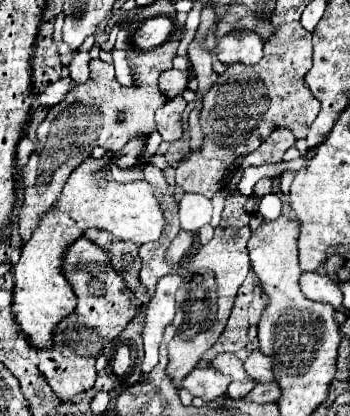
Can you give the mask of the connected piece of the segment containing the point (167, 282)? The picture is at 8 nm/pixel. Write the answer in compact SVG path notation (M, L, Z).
M179 272L159 278L155 296L147 304L147 318L145 318L145 330L143 330L145 358L143 358L143 364L141 364L143 374L149 374L157 366L159 342L161 342L165 326L169 322L173 322L173 316L175 316L175 292L181 286L181 282L183 282L183 276Z

